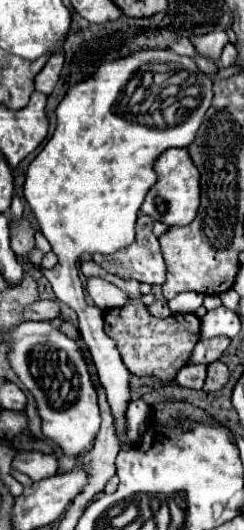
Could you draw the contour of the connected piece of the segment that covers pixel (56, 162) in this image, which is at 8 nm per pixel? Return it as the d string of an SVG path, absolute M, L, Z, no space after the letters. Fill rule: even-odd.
M142 49L128 57L104 63L86 81L76 83L68 89L66 97L56 109L56 131L26 173L24 197L30 203L44 237L50 241L52 251L58 255L58 267L42 271L42 275L50 281L54 295L62 303L72 307L78 315L78 329L84 345L90 351L100 385L106 391L120 445L128 443L126 409L130 403L130 371L122 363L116 343L104 331L102 311L96 305L88 305L84 301L84 289L76 259L79 259L80 253L116 253L118 249L128 247L134 241L134 223L140 205L150 187L158 181L158 175L154 171L156 159L166 149L188 147L194 141L200 125L204 123L204 113L212 105L212 97L212 79L196 67L194 59L176 55L168 49Z

